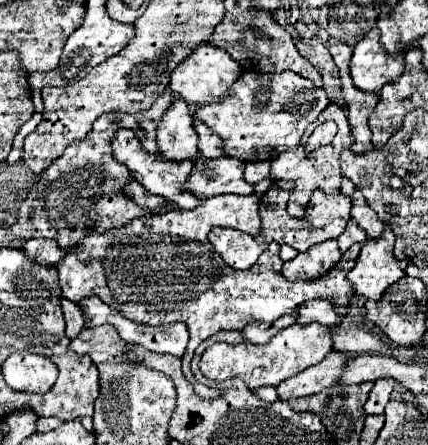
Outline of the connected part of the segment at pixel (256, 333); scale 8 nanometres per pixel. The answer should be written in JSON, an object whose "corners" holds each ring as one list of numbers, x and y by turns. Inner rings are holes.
{"corners":[[296,314,290,316,282,316,272,324,254,322,246,326,246,330,242,330,242,334,246,336,246,340,256,342,256,344,266,344,274,334,278,334,282,328,290,326,296,322]]}

